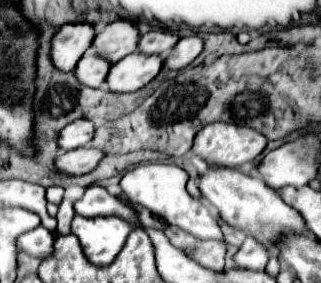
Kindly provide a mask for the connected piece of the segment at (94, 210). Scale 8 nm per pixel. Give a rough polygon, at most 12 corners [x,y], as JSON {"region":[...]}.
{"region":[[89,185],[73,203],[77,215],[127,215],[119,199]]}

